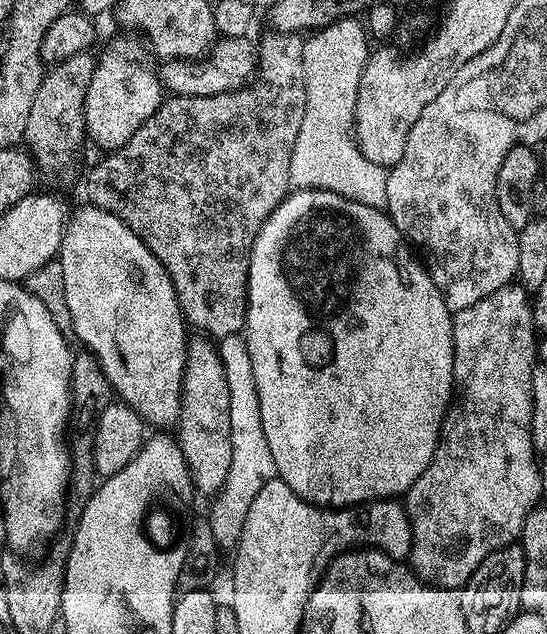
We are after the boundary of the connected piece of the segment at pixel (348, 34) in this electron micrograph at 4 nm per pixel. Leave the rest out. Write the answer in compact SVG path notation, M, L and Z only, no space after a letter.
M355 18L336 20L304 39L305 118L301 118L301 130L297 130L297 142L289 158L289 178L292 189L329 190L383 210L387 207L388 169L365 158L355 140L357 90L367 65L367 40L368 29Z

